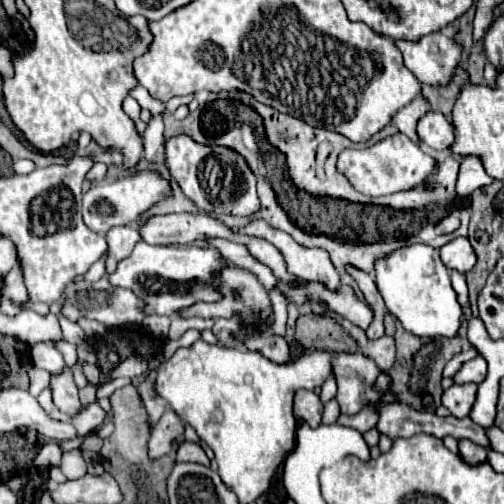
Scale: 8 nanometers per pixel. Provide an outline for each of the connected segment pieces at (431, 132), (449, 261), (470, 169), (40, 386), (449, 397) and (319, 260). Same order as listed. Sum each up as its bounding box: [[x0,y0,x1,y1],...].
[[417,111,455,153],[441,237,477,273],[457,157,493,199],[28,366,50,398],[441,383,477,419],[243,219,341,291]]

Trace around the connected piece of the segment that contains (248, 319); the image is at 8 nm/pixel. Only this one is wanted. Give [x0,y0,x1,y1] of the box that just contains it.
[177,263,273,335]

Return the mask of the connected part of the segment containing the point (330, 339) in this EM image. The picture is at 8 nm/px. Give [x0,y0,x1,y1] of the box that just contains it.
[295,313,357,353]

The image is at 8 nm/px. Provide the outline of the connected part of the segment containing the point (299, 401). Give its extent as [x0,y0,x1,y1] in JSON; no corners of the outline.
[295,389,323,427]

